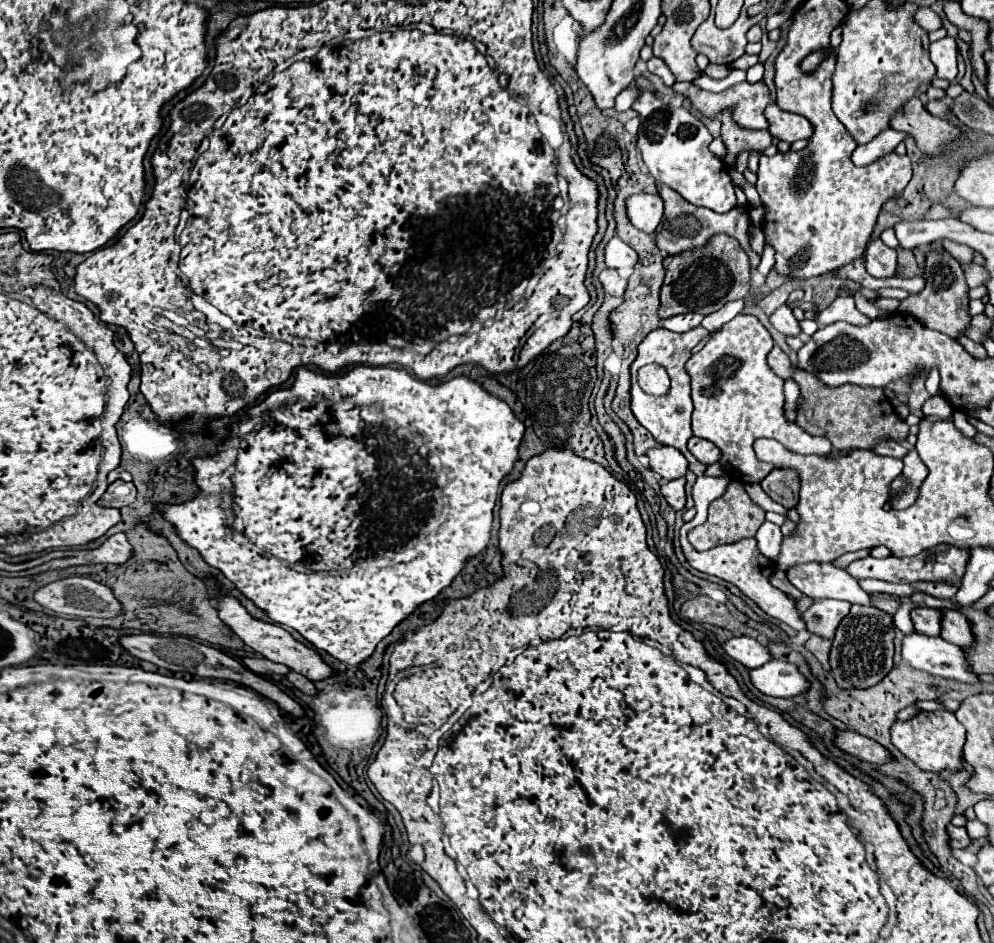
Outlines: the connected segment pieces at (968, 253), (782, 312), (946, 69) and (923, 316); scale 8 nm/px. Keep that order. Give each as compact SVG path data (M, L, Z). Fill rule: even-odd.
M942 241L942 243L944 243L944 249L946 249L950 255L954 255L962 265L968 263L968 261L972 261L972 249L970 249L970 247L966 247L966 245L956 245L956 243L952 243L952 241Z
M782 305L778 307L772 315L770 315L770 323L784 335L792 335L792 337L798 337L802 331L800 331L800 323L796 321L796 317L792 315L792 309Z
M944 37L930 45L930 59L938 69L938 77L946 81L954 81L958 75L956 67L956 41L952 37Z
M928 255L924 277L926 277L926 287L920 293L912 295L912 299L904 299L900 303L900 311L912 313L916 319L924 321L928 329L936 329L950 335L952 339L958 339L960 335L966 333L972 321L970 309L968 309L968 301L970 301L968 285L964 281L960 263L950 255L940 255L940 257Z

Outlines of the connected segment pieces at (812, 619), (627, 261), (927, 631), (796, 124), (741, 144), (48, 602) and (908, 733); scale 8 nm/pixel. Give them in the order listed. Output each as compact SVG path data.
M820 599L816 601L806 613L802 613L802 619L806 623L806 629L820 637L834 637L834 631L844 619L844 615L850 611L850 603L836 601L836 599Z
M620 237L610 239L604 255L606 255L606 265L612 269L626 269L638 263L638 253L632 247L628 247Z
M916 607L910 611L910 617L914 621L914 629L924 635L940 635L942 631L942 609L930 609L930 607Z
M768 105L764 115L770 123L770 133L782 141L794 143L798 139L810 139L814 133L814 127L810 121L806 121L806 117L782 111L778 105Z
M722 115L722 141L728 149L728 155L724 157L724 163L728 169L734 169L736 157L742 151L758 151L762 153L772 145L768 131L746 131L738 127L730 115Z
M68 577L60 579L54 583L48 583L40 589L34 591L34 601L40 603L42 607L58 613L58 615L72 615L72 617L102 617L102 619L112 619L124 613L122 603L114 597L110 587L96 583L88 577Z
M920 711L910 721L896 721L890 729L892 743L918 767L926 771L942 771L942 769L960 769L960 753L966 739L964 727L958 723L958 719L948 711Z

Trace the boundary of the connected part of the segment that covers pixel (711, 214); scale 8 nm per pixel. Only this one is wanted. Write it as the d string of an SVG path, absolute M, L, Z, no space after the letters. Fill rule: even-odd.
M658 183L658 191L660 191L660 197L664 201L664 219L660 223L660 227L656 229L656 245L668 253L668 255L678 255L682 251L688 251L688 249L696 249L700 245L704 245L710 237L714 235L720 235L720 233L726 233L734 239L738 239L738 243L742 245L742 249L748 253L748 259L750 259L750 267L756 269L758 263L760 263L760 255L752 251L750 247L750 237L748 237L748 229L752 225L752 219L750 219L750 207L734 207L730 209L728 213L716 213L712 209L704 209L704 207L696 207L692 203L688 203L686 199L682 199L676 191L668 189L668 187L662 187Z

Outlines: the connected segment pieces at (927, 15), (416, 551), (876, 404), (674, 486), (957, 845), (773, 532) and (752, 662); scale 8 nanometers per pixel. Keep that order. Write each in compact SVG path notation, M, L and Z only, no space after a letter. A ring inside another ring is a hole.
M920 7L916 13L916 21L920 23L920 27L924 27L926 31L936 31L942 27L940 17L930 9L930 7Z
M358 365L352 371L348 371L346 375L312 373L306 367L300 367L294 387L272 392L265 400L247 411L246 419L242 418L241 423L239 421L239 424L238 422L233 424L238 425L238 429L236 427L232 429L232 435L218 449L218 455L192 461L196 467L196 483L202 489L202 495L198 495L196 499L192 499L190 503L184 503L184 505L158 505L158 509L164 513L164 519L168 519L176 527L178 535L190 547L200 551L200 555L204 557L204 561L208 565L218 567L224 573L224 577L230 579L232 583L236 583L236 587L248 599L252 599L260 609L264 609L272 621L296 629L316 649L330 653L338 661L344 661L348 665L360 665L364 659L368 659L372 655L376 645L404 617L408 617L414 611L416 605L420 605L428 599L434 599L462 571L464 561L472 555L478 555L488 545L494 499L498 499L498 485L500 485L502 477L506 473L510 473L514 467L514 461L518 457L518 445L524 435L524 425L522 425L522 421L518 421L514 417L512 409L502 399L492 397L472 379L454 377L444 383L426 383L416 377L412 379L410 373L406 373L404 369L394 369L394 367ZM232 483L234 483L234 501L236 501L236 505L232 507L236 511L234 525L230 525L230 517L228 517L226 509L222 507L223 499L220 495L220 491L228 491ZM286 563L294 563L294 567L298 567L298 571L312 571L312 573L298 573Z
M778 345L768 353L768 365L776 375L794 377L796 383L800 385L800 395L804 397L804 403L798 411L796 423L810 435L822 435L830 439L834 449L838 451L874 449L882 441L904 441L908 437L906 421L898 417L894 405L890 403L890 399L884 395L882 389L858 387L858 385L826 387L812 373L794 371L788 355Z
M674 479L674 481L668 481L660 487L664 499L668 501L670 507L674 507L676 511L678 509L684 509L686 505L686 495L684 495L684 485L686 485L686 479Z
M948 825L948 835L950 835L950 847L952 847L952 849L966 849L966 847L970 847L970 843L972 843L972 839L968 837L966 827Z
M764 521L756 533L756 541L758 541L758 549L772 561L776 561L778 557L778 543L782 541L782 531L776 523Z
M732 637L730 641L724 643L724 651L740 661L742 665L746 665L748 669L756 669L762 667L764 663L768 663L772 659L772 653L768 647L760 645L756 639L752 637Z

